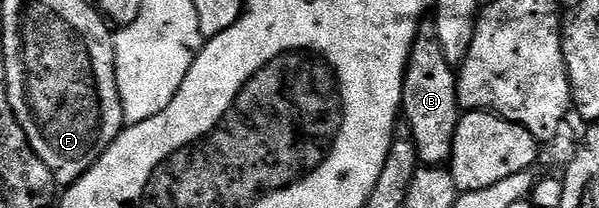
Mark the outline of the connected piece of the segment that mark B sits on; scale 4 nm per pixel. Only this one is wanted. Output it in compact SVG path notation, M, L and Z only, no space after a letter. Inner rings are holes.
M433 21L419 25L418 35L410 50L406 75L402 85L401 117L412 128L412 138L418 149L418 161L423 166L440 166L449 163L454 133L458 127L458 80L456 70L444 58Z

